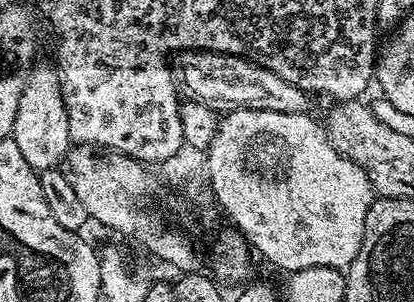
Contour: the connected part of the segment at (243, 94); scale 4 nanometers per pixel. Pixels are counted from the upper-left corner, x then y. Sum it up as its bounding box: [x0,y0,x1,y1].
[174,51,309,115]

